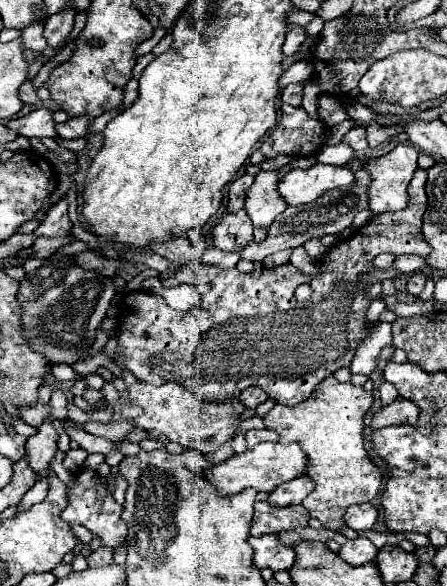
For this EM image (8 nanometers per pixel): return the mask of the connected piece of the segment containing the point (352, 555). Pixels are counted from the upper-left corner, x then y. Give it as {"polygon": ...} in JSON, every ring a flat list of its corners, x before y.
{"polygon":[[355,538,355,540,349,540,345,546,341,546,339,550,339,556,341,560,345,560,349,566,361,566,361,564,367,564,367,562,373,562,375,556,377,556,377,548,371,540,367,538]]}

